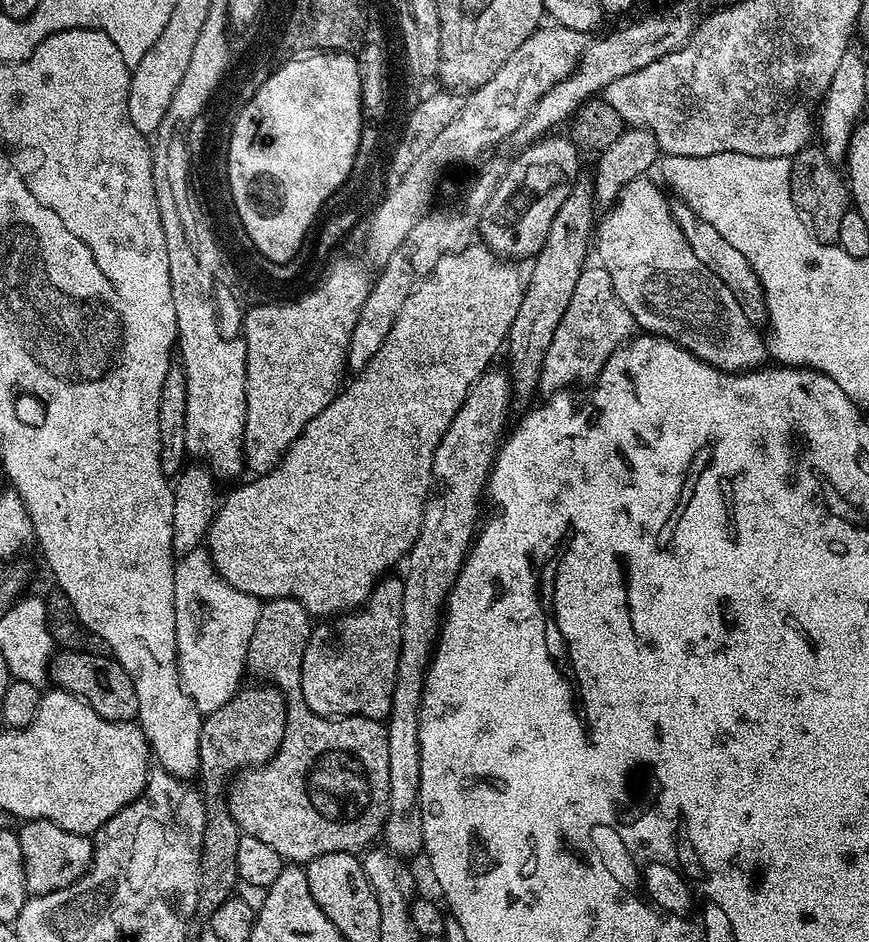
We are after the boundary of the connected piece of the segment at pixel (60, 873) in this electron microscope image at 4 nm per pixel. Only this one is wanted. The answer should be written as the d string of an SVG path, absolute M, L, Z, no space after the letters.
M29 820L19 827L18 843L24 863L24 886L32 896L62 890L87 872L88 865L92 863L92 842L87 835L62 831L48 820Z

